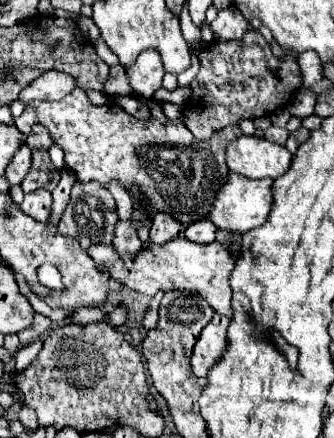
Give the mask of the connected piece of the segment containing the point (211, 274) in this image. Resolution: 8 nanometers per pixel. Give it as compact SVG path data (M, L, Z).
M176 236L162 246L146 244L136 254L116 252L116 248L112 244L92 244L88 254L96 260L98 266L106 266L114 280L118 280L120 284L124 284L140 294L154 296L158 290L162 290L162 292L192 290L192 292L198 292L204 300L208 300L208 304L212 304L216 314L232 318L232 306L230 306L232 290L230 290L228 280L230 280L230 274L234 268L234 260L220 242L196 244L196 242L190 242L188 238Z

